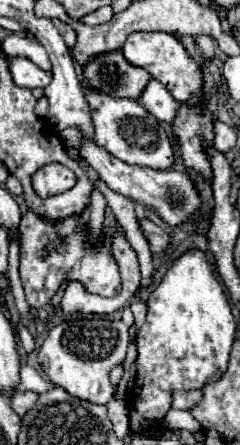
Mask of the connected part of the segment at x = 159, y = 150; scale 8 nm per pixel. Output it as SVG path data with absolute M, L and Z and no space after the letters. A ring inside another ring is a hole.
M85 86L85 94L93 112L93 126L95 126L93 140L99 146L103 146L107 152L111 152L115 158L119 158L125 164L167 170L175 162L173 146L165 128L137 100L111 98L111 96L91 90L89 86Z

